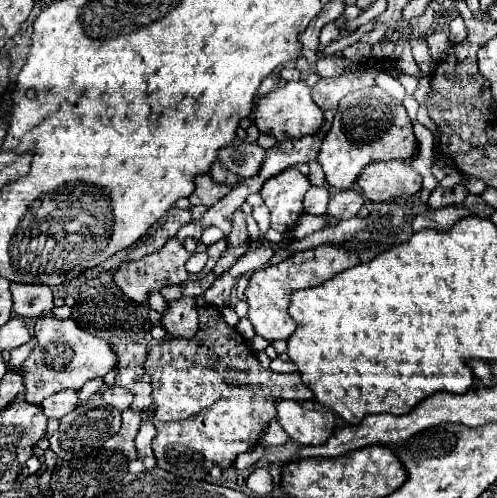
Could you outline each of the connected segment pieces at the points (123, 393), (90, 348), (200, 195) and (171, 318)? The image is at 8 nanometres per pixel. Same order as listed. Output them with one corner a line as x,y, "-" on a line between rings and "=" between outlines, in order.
111,387
104,394
105,400
108,404
118,408
118,410
126,410
133,402
133,394
123,387
=
42,316
34,324
34,336
38,344
22,364
22,380
26,386
24,400
28,404
40,404
44,398
60,390
80,390
88,380
104,378
116,368
116,356
104,340
84,332
72,318
61,320
54,316
=
198,176
196,178
196,190
194,194
190,196
190,204
196,206
196,204
204,204
204,206
212,206
216,204
222,196
226,196
232,188
230,186
222,186
222,184
216,184
210,180
210,176
=
180,298
170,302
168,312
162,316
160,322
166,330
168,336
172,338
194,338
198,332
198,306
196,298

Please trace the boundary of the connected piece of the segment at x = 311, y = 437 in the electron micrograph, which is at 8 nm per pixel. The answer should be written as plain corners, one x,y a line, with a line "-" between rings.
282,400
276,408
280,426
302,446
320,446
334,434
336,416
330,410
306,410
294,400

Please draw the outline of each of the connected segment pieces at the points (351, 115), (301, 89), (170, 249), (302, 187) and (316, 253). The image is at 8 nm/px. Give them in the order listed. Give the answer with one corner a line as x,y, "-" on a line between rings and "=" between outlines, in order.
374,86
350,92
340,100
332,128
322,142
316,162
320,162
328,186
350,190
368,164
376,160
410,160
416,152
418,142
404,106
394,98
384,96
384,90
=
286,82
284,86
274,88
266,96
258,100
254,124
262,134
272,134
276,140
288,140
288,138
302,138
312,132
318,132
324,122
324,116
320,108
310,98
310,88
304,82
=
182,226
182,228
178,230
178,234
164,244
162,250
158,250
158,252
154,252
154,254
148,254
148,256
140,258
140,260
122,262
120,268
114,272
114,284
116,284
130,300
134,300
134,302
138,302
138,304
146,304
150,292
160,292
164,286
172,286
172,284
182,284
182,282
188,282
188,280
200,280
200,278
204,278
204,276
214,268
214,264
216,264
216,260
222,256
222,252
226,250
228,240
226,240
226,236
224,236
224,238
220,238
218,242
208,244
208,246
206,246
206,244
198,244
196,252
206,252
206,254
208,254
208,262
206,262
206,266
204,266
202,272
190,274
190,272
186,272
186,268
184,268
186,254
190,256
190,252
186,252
186,250
182,248
182,242
184,242
186,238
194,238
194,240
200,242
200,236
198,236
198,234
194,234
192,230
188,230
188,232
184,234
184,226
=
288,168
272,178
268,178
260,190
264,204
272,214
272,228
276,232
288,234
298,216
302,216
302,200
310,182
296,168
=
320,246
316,250
296,252
294,256
290,256
288,260
284,260
276,266
256,270
250,276
250,284
246,288
246,298
248,298
246,302
250,306
248,318
254,324
256,334
266,338
268,342
288,340
296,330
296,322
288,316
288,304
290,304
292,292
300,290
300,288
320,286
322,282
334,278
336,274
340,274
356,264
360,264
360,258
352,256
352,252
344,252
342,246

